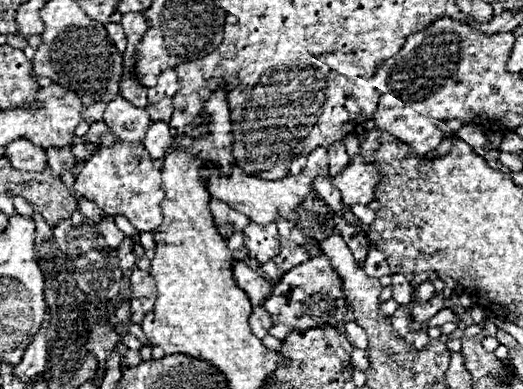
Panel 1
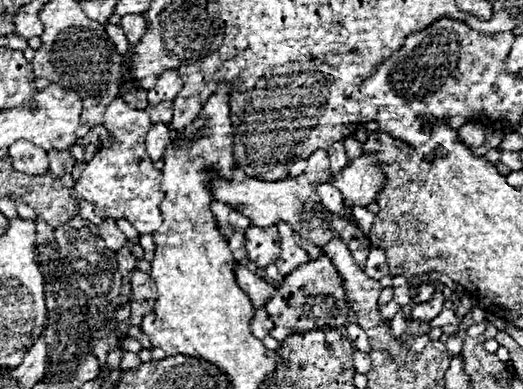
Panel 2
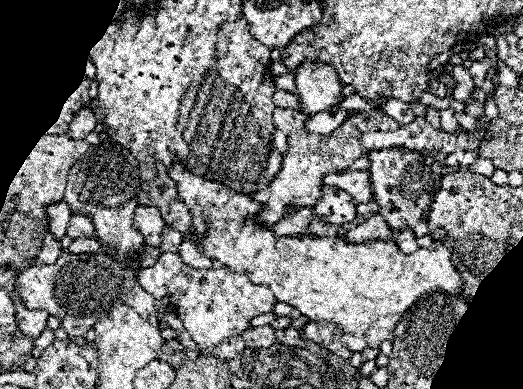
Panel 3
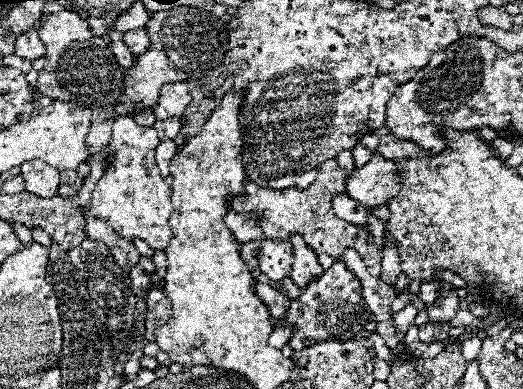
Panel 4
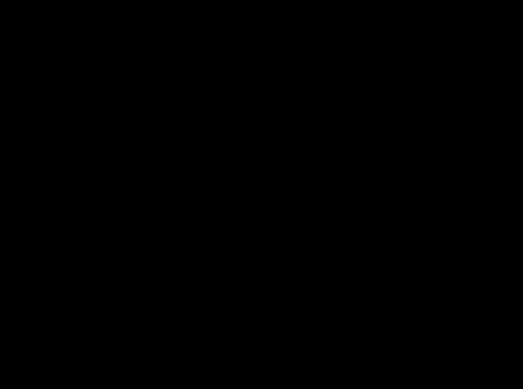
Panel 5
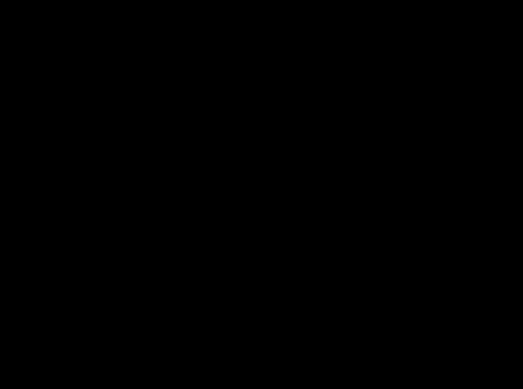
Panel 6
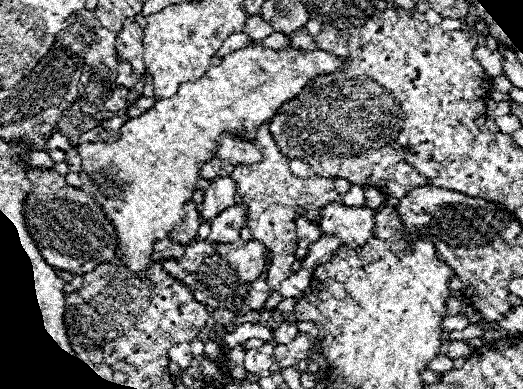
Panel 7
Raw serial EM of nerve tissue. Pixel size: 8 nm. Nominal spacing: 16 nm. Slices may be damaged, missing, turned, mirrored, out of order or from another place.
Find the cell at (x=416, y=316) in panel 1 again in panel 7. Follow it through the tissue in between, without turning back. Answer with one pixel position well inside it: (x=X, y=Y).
(x=286, y=356)

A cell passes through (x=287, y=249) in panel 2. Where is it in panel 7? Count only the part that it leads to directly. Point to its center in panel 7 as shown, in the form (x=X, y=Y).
(x=227, y=226)

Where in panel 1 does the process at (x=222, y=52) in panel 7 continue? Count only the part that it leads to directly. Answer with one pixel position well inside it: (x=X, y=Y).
(x=158, y=140)

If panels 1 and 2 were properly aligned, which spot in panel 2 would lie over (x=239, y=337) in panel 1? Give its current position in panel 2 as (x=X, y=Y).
(x=239, y=339)

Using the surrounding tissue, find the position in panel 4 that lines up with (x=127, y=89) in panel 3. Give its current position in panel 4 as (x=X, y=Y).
(x=280, y=18)

